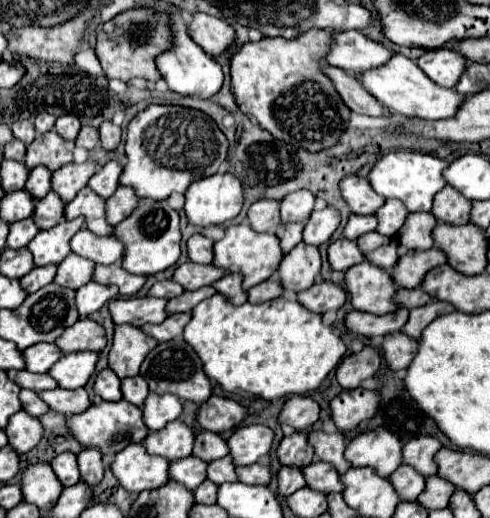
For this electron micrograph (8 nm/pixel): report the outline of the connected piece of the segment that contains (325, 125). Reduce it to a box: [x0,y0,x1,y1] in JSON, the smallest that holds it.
[231,29,349,151]

